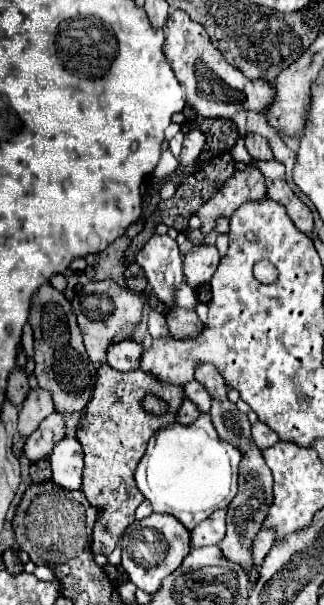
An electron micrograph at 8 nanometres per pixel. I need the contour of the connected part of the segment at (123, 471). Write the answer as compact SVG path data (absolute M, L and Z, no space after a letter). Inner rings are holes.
M108 364L100 366L96 388L92 392L92 404L88 404L76 436L86 452L82 492L86 494L92 506L102 508L106 512L106 522L96 522L92 528L94 554L108 556L116 548L122 532L134 522L134 512L144 500L142 492L136 488L134 482L136 464L144 456L150 436L156 430L176 422L176 414L178 408L182 406L182 400L184 400L184 386L166 384L144 370L118 372ZM146 394L158 394L162 400L168 400L170 406L168 414L158 418L148 416L142 408L142 398Z

